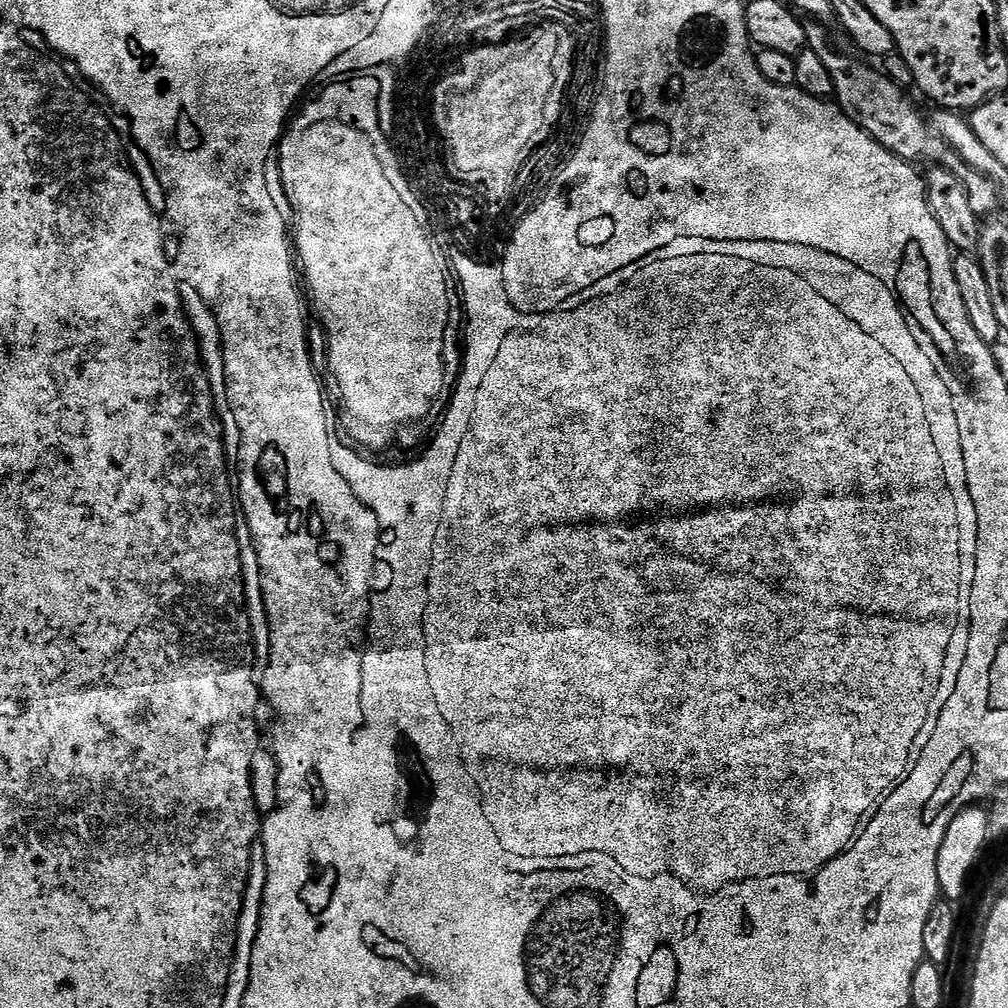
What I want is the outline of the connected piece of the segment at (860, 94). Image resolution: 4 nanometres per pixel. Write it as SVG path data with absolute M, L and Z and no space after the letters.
M812 22L806 28L806 40L812 49L822 58L822 62L826 62L826 70L830 70L830 78L836 87L835 95L840 96L838 99L839 107L845 112L851 114L856 123L873 136L884 148L889 148L895 156L901 156L903 160L909 162L917 162L916 160L932 160L937 165L948 168L961 182L966 186L966 190L970 194L970 206L974 206L977 216L987 218L991 212L996 212L1000 208L1000 192L997 181L991 180L990 177L984 176L981 172L976 172L969 164L965 164L961 156L948 146L947 143L930 127L926 116L916 109L916 104L907 96L905 89L897 84L892 77L885 75L879 67L871 68L868 64L863 64L859 60L861 57L843 56L838 49L832 48L828 52L828 32L824 29L825 25L820 22Z

